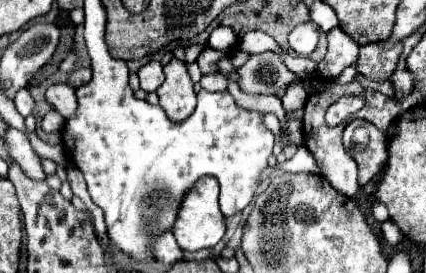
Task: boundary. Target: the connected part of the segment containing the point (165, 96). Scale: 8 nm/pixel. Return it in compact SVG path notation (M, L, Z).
M171 59L163 71L165 83L157 89L159 105L173 121L181 121L195 111L197 95L193 91L193 81L189 79L185 63L179 59Z

